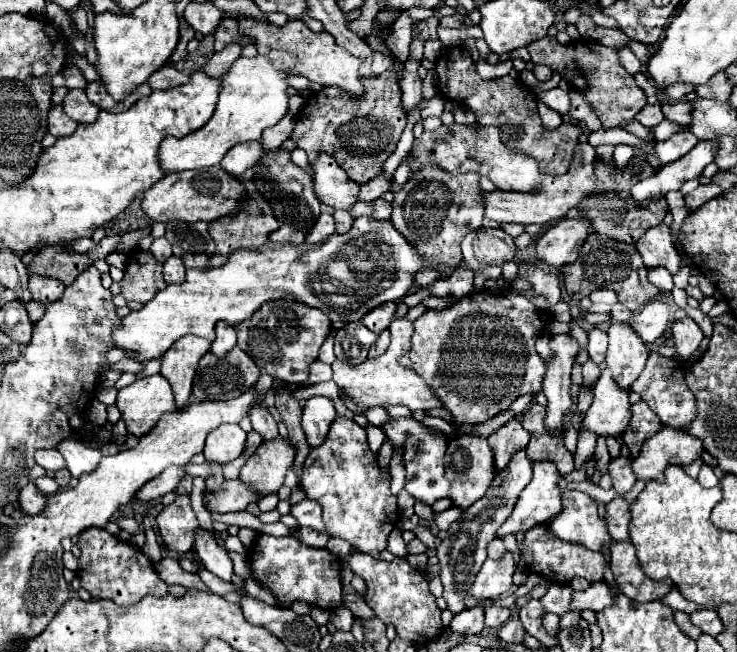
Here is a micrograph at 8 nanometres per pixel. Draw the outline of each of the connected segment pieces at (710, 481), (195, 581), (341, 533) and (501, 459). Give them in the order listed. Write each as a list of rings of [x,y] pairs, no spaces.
[[[703,464],[701,466],[701,472],[699,472],[699,478],[697,478],[705,488],[713,488],[713,486],[717,486],[719,484],[719,480],[717,480],[717,476],[713,474],[713,468],[711,466],[707,466],[707,464]]]
[[[163,558],[157,564],[157,574],[167,582],[167,584],[179,584],[179,586],[185,586],[185,588],[207,588],[197,574],[191,574],[191,572],[185,572],[177,560],[173,558]]]
[[[335,418],[325,442],[309,450],[301,466],[299,484],[309,500],[321,504],[329,536],[343,538],[359,552],[371,556],[379,556],[379,552],[385,550],[387,536],[399,520],[397,498],[391,494],[389,482],[381,478],[365,430],[351,418]]]
[[[517,416],[513,420],[509,420],[507,424],[499,426],[489,436],[489,442],[493,444],[493,452],[495,452],[495,470],[503,468],[509,462],[513,448],[525,448],[529,438],[531,438],[531,434],[523,428],[523,424]]]

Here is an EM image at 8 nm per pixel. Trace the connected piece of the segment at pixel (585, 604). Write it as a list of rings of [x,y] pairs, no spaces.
[[[595,582],[591,584],[587,590],[583,592],[573,592],[573,600],[571,600],[571,610],[603,610],[607,606],[613,606],[615,596],[611,592],[611,588],[605,582]]]

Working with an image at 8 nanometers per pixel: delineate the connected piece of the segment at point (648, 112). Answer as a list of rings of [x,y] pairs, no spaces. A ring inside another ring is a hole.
[[[647,104],[647,106],[635,116],[635,120],[639,120],[643,126],[649,126],[649,128],[657,126],[663,118],[665,118],[665,116],[663,116],[663,112],[661,112],[661,108],[659,108],[657,104]]]

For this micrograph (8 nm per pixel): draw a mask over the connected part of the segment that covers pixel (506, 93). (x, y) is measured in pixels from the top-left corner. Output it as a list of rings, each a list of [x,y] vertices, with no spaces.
[[[457,48],[453,50],[447,50],[445,58],[439,58],[437,60],[437,68],[445,72],[437,72],[437,82],[439,82],[439,92],[443,94],[445,100],[451,100],[451,102],[457,102],[457,104],[463,104],[465,108],[473,110],[475,116],[477,116],[477,124],[493,124],[493,126],[499,126],[499,130],[505,134],[505,138],[519,150],[529,150],[529,156],[537,158],[541,162],[541,170],[545,174],[551,174],[551,176],[559,176],[559,174],[565,174],[569,172],[571,168],[571,160],[573,160],[573,150],[577,148],[579,144],[579,136],[583,134],[583,130],[579,126],[573,126],[573,124],[561,124],[559,128],[555,130],[547,130],[543,124],[541,124],[541,118],[537,114],[537,96],[529,90],[525,90],[525,85],[515,78],[511,78],[510,75],[503,78],[493,80],[481,80],[475,72],[475,66],[473,66],[473,60],[471,58],[451,58],[451,54],[455,52]]]

